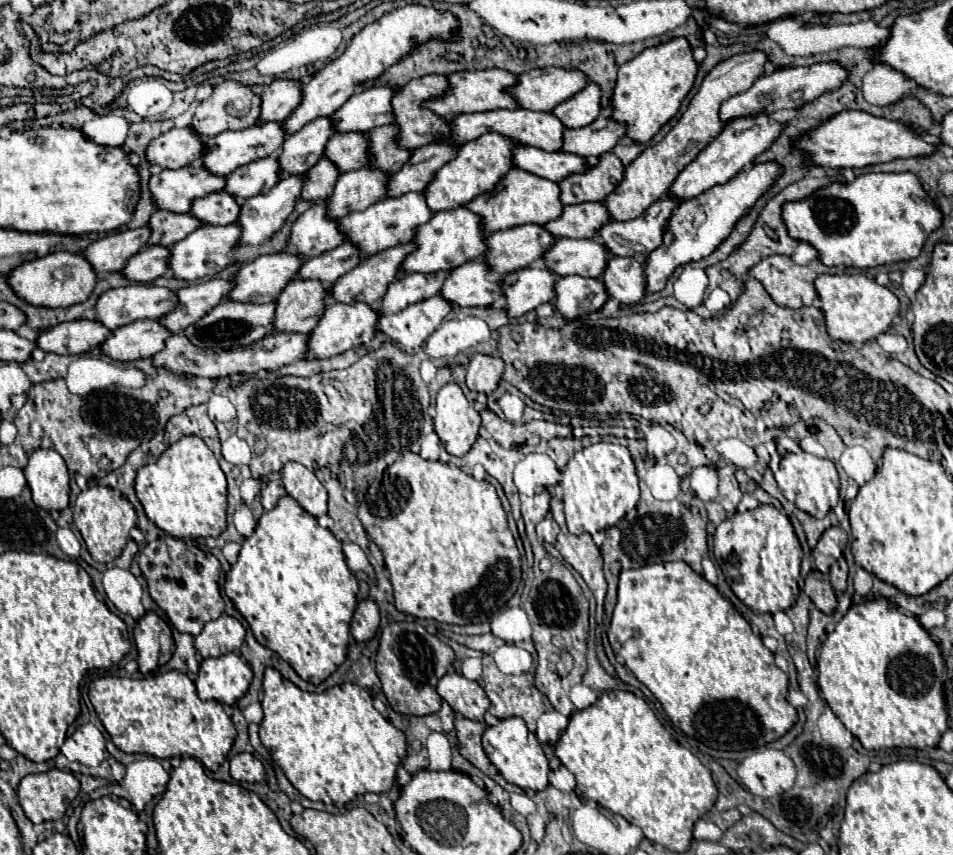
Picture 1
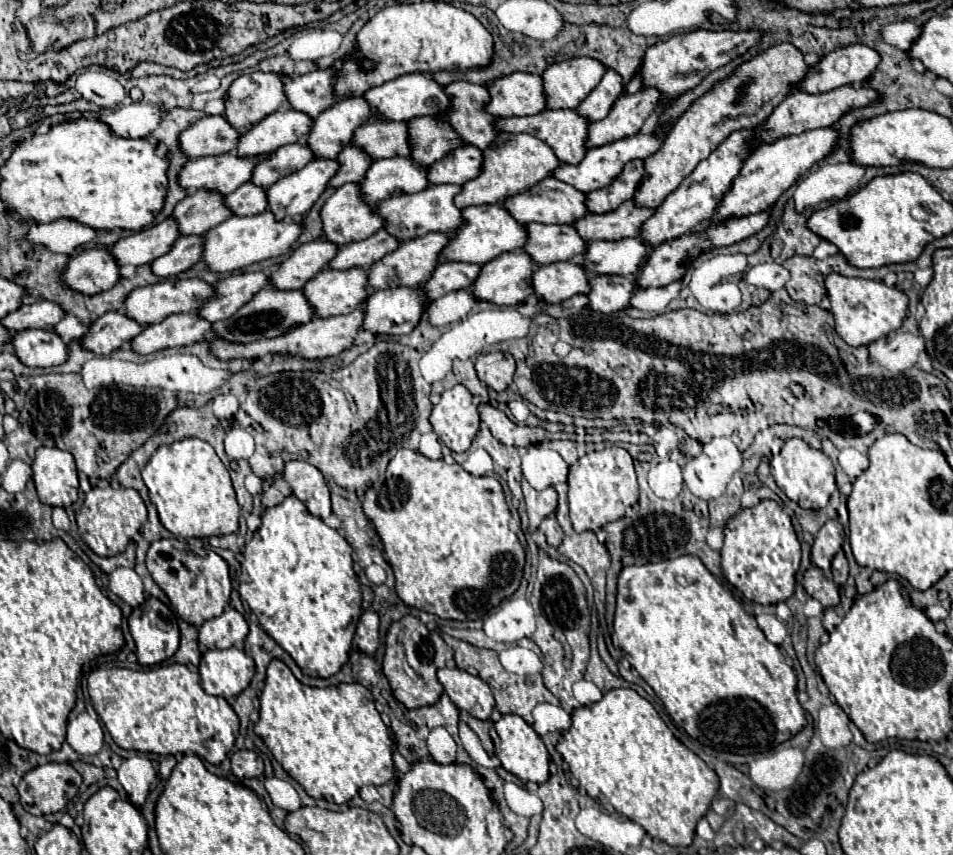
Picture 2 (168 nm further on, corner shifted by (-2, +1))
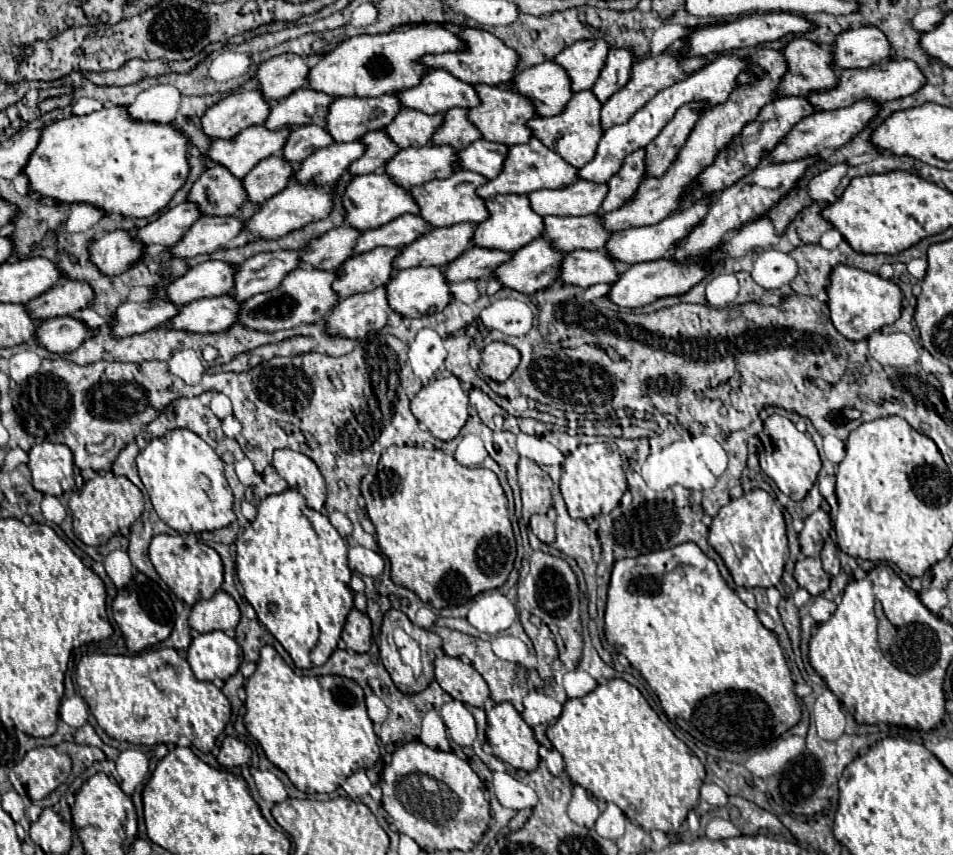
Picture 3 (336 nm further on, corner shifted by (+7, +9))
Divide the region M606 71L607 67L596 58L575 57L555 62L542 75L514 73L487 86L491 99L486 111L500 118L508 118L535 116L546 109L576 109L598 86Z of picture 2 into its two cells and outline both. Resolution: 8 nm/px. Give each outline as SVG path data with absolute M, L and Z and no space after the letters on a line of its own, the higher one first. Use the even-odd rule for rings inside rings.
M575 57L555 62L542 73L547 109L576 109L598 86L607 67L596 58Z
M517 72L499 78L487 88L491 99L486 111L494 116L535 116L547 109L544 83L539 74Z

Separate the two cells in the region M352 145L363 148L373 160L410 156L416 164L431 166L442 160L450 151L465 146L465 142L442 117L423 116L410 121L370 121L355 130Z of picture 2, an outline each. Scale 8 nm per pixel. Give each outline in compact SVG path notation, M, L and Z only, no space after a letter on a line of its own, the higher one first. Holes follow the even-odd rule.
M423 116L408 121L412 153L409 156L416 164L431 166L442 160L450 151L465 146L452 125L442 117Z
M370 121L355 130L352 145L363 148L373 160L409 156L412 145L408 121Z

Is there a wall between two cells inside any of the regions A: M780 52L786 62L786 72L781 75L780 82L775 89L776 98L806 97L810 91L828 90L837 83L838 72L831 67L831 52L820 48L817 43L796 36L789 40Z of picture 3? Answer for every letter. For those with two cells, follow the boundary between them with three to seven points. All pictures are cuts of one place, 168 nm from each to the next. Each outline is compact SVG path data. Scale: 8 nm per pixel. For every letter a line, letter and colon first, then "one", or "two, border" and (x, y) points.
A: one

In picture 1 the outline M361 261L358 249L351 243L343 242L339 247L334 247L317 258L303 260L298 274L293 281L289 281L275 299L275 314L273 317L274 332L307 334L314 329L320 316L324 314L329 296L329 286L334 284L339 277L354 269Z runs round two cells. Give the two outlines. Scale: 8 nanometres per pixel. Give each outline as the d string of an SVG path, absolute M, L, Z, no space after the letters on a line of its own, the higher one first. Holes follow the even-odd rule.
M343 242L339 247L334 247L317 258L303 260L295 279L320 281L325 287L329 287L339 277L354 269L361 261L358 249L351 243Z
M289 281L275 299L274 332L307 334L324 314L329 288L320 281Z

